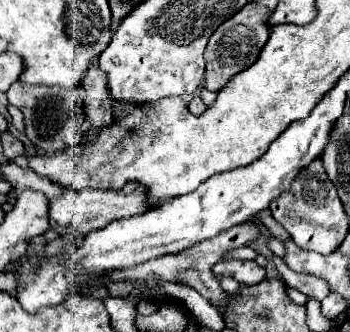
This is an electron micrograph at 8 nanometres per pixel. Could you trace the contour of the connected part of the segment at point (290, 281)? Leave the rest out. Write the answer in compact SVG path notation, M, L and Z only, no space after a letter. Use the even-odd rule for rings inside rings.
M277 255L273 256L273 262L287 286L296 288L302 294L312 297L319 302L330 294L330 288L326 286L326 280L290 270L284 260Z

